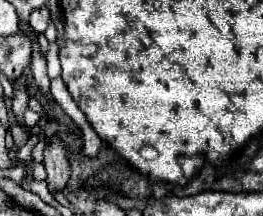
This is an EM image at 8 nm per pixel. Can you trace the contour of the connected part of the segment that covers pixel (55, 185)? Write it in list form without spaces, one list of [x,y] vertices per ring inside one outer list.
[[[54,136],[48,144],[48,148],[44,150],[44,168],[46,168],[46,182],[48,182],[48,190],[54,192],[64,192],[64,188],[68,186],[70,180],[70,164],[66,160],[66,150],[64,144],[60,142],[58,136]]]

